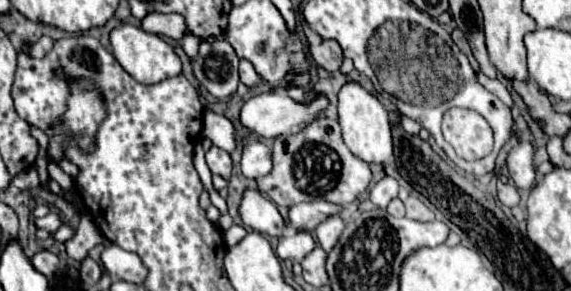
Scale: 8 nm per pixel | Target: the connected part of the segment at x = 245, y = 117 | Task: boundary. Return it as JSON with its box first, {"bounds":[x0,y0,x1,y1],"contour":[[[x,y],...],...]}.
{"bounds":[240,90,328,138],"contour":[[[272,90],[268,94],[260,94],[260,96],[254,96],[250,98],[244,106],[242,106],[242,112],[240,112],[240,120],[242,124],[256,132],[258,136],[264,136],[264,138],[276,138],[276,136],[292,136],[292,134],[298,134],[306,124],[312,124],[312,120],[324,112],[328,108],[328,98],[326,94],[322,92],[316,92],[312,100],[308,102],[296,102],[292,100],[284,90]]]}

